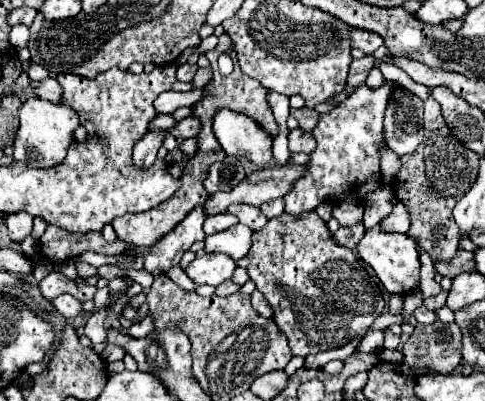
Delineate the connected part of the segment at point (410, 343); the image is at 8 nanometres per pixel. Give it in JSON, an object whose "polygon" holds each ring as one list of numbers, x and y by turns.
{"polygon":[[435,320,433,324,425,326,425,324,417,324,415,332,409,336,409,340,403,344,403,362,409,366,429,366,431,374,439,372,439,374,451,374,455,372,455,368,463,362,461,356,461,330,455,322,451,324,443,324,441,320]]}

